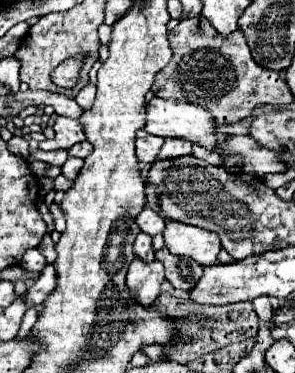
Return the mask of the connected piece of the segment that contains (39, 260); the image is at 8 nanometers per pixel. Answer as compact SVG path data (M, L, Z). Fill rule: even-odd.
M31 248L25 252L25 256L21 260L21 268L29 270L29 272L41 272L45 268L45 258L39 252L39 248Z

